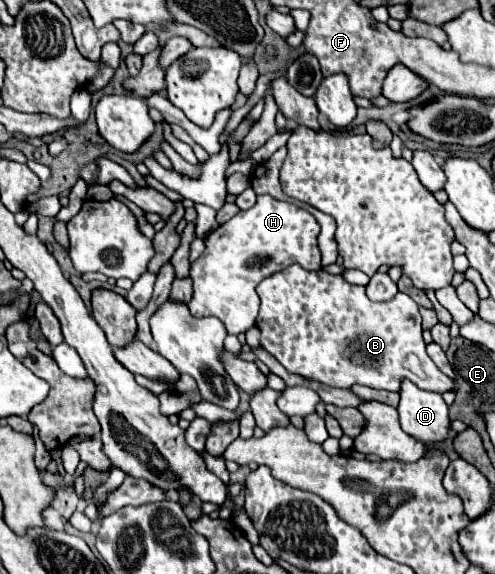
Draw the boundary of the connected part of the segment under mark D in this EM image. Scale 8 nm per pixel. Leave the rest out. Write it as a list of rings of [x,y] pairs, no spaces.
[[[404,379],[400,385],[398,417],[402,429],[428,447],[438,445],[442,439],[446,439],[450,419],[448,405],[440,393],[424,391],[412,381]]]

